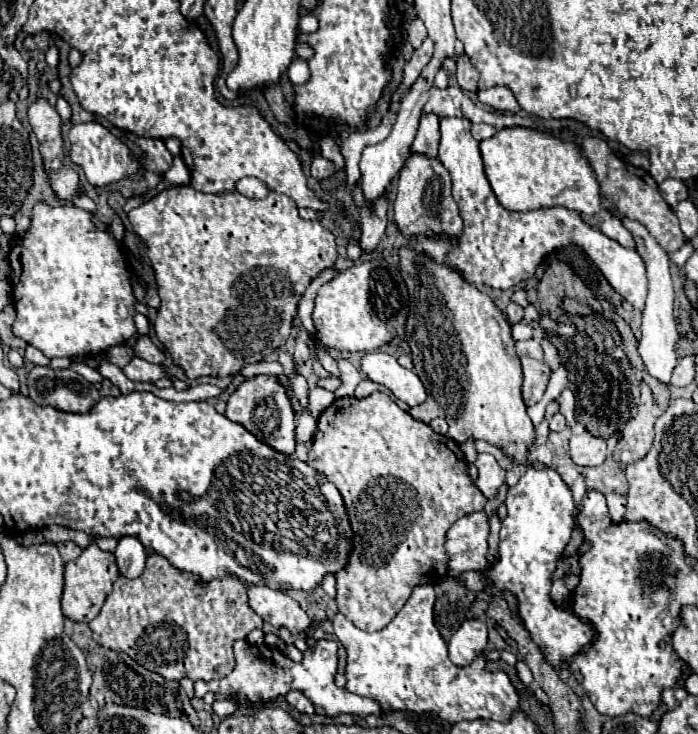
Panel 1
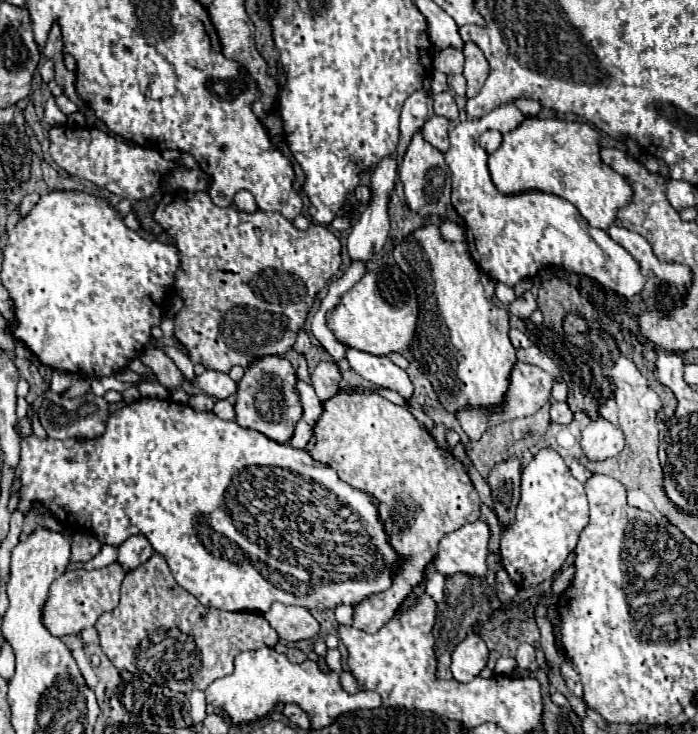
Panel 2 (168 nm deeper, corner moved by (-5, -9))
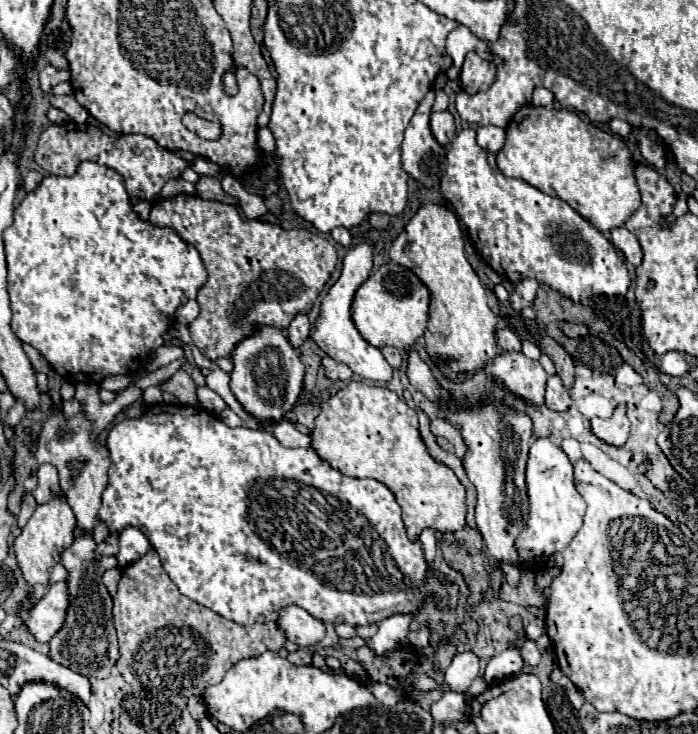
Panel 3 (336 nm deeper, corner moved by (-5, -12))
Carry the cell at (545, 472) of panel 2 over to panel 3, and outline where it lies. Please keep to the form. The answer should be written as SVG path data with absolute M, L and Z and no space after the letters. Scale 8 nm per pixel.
M536 438L532 442L526 466L526 484L530 498L530 520L528 528L518 536L516 548L520 552L520 562L532 568L534 564L544 564L550 554L562 552L570 544L570 540L582 526L586 502L582 500L582 496L574 486L574 472L570 458L550 438Z

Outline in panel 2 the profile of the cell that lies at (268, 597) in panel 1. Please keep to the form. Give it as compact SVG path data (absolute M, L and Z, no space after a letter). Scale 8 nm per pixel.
M274 603L266 613L266 621L278 633L282 641L294 643L302 639L310 639L318 633L320 625L304 607L292 607L284 603Z

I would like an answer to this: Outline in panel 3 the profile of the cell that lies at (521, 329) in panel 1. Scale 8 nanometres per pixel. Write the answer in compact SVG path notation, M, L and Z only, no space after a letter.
M498 328L496 330L496 344L502 350L520 350L520 338L510 328Z

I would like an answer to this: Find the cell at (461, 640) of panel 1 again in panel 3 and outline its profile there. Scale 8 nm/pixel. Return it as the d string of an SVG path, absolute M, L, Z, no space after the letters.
M462 652L462 654L456 654L452 664L448 666L444 682L452 692L466 692L472 680L478 676L478 672L480 672L478 656L474 652Z

